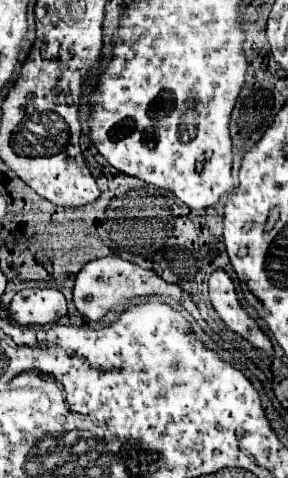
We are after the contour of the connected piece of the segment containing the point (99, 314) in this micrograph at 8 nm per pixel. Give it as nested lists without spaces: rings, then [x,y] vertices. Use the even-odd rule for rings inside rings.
[[[106,256],[106,258],[96,258],[88,262],[76,276],[74,284],[74,306],[92,322],[100,322],[114,306],[124,304],[132,298],[142,298],[142,296],[162,296],[162,298],[174,298],[178,300],[182,296],[182,288],[162,280],[154,270],[140,268],[138,264],[132,264],[128,260],[122,260],[118,256]]]

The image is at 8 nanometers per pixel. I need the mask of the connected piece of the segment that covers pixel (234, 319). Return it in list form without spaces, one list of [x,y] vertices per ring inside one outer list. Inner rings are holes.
[[[216,270],[210,276],[210,300],[230,330],[244,336],[256,348],[272,354],[270,338],[260,330],[256,320],[250,318],[250,314],[242,308],[238,296],[236,296],[232,278],[224,270]]]

